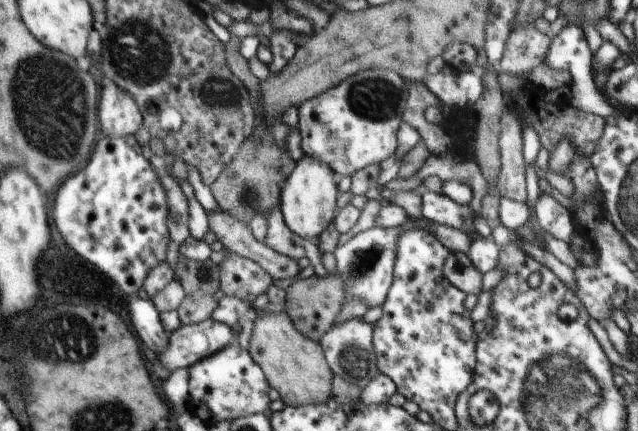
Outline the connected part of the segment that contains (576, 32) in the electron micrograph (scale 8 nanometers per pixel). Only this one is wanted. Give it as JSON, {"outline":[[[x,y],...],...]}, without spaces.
{"outline":[[[574,24],[568,25],[558,35],[552,36],[550,46],[541,51],[544,53],[544,59],[542,61],[550,66],[552,70],[571,72],[571,86],[576,91],[576,100],[572,102],[572,108],[574,110],[580,110],[580,112],[587,112],[605,118],[621,113],[612,104],[608,104],[606,98],[600,94],[600,90],[596,88],[592,71],[593,54],[590,46],[588,46],[588,40],[586,40],[583,28],[578,28]]]}

